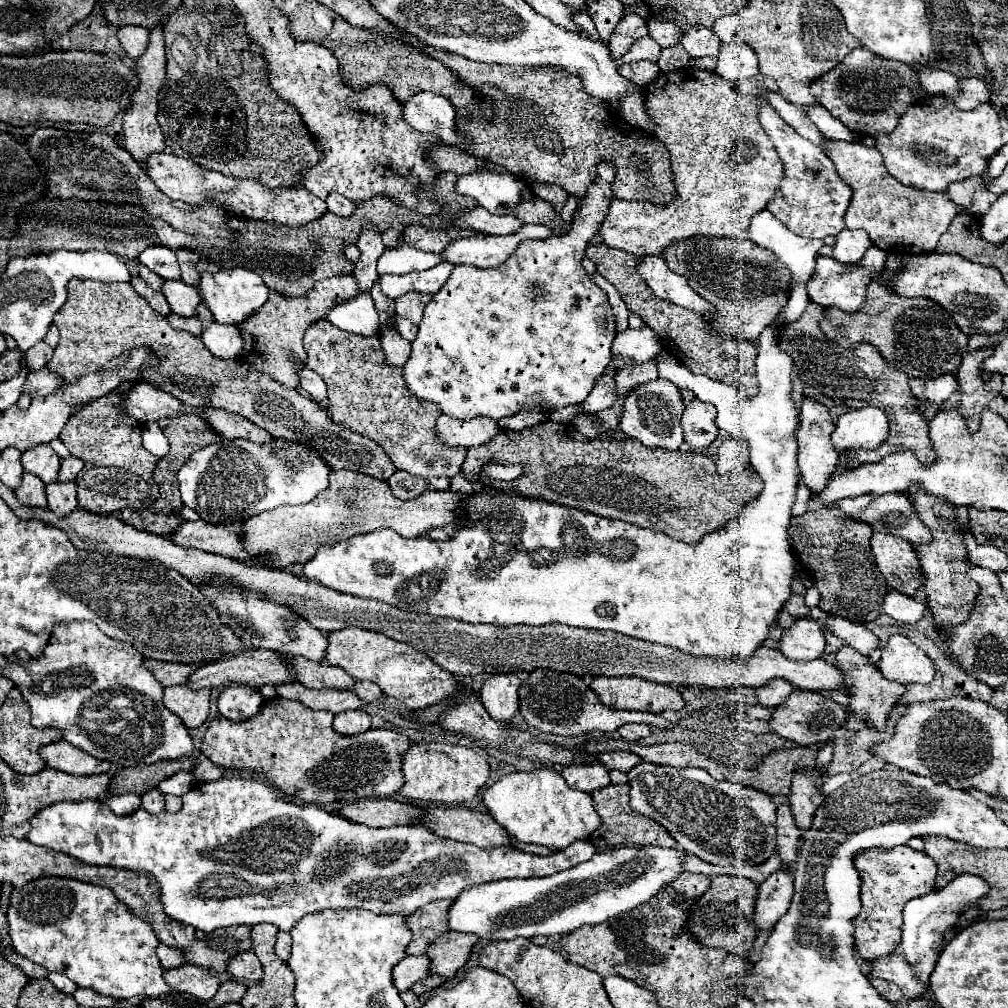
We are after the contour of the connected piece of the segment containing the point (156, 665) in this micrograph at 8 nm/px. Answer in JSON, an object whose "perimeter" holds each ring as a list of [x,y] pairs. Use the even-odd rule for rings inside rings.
{"perimeter":[[[145,660],[143,666],[151,670],[151,674],[161,682],[161,686],[177,686],[187,682],[187,674],[191,670],[197,670],[199,666],[181,666],[175,662],[155,662],[155,660]]]}

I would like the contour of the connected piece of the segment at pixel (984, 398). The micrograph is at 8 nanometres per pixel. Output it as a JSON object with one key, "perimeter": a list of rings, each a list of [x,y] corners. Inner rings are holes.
{"perimeter":[[[989,346],[969,352],[957,370],[959,384],[961,384],[959,410],[963,418],[967,418],[967,428],[971,432],[979,428],[983,408],[989,406],[989,402],[1001,392],[1003,386],[1001,374],[991,374],[989,380],[983,378],[983,358],[989,358],[991,352],[993,350]]]}

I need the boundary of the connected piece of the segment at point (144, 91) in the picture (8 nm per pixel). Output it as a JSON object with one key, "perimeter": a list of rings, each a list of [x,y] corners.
{"perimeter":[[[163,24],[155,26],[149,34],[149,46],[145,50],[143,56],[137,58],[137,64],[135,64],[135,72],[137,72],[137,78],[139,78],[139,88],[131,94],[131,106],[127,108],[125,112],[125,118],[123,118],[123,130],[125,130],[125,150],[137,158],[137,162],[145,160],[147,154],[151,152],[163,152],[165,150],[165,140],[163,140],[163,134],[161,134],[161,128],[155,120],[155,114],[157,114],[157,94],[159,94],[159,88],[165,80],[165,42],[163,42]]]}

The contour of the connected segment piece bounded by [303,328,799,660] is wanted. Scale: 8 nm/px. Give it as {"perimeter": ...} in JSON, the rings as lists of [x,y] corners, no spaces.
{"perimeter":[[[773,328],[763,330],[759,336],[759,356],[757,356],[757,372],[759,372],[759,392],[755,394],[759,406],[755,408],[755,414],[745,414],[745,420],[749,420],[749,432],[747,432],[747,440],[745,438],[725,438],[719,446],[719,456],[717,456],[717,470],[719,474],[727,474],[731,470],[739,470],[739,468],[749,468],[749,448],[751,448],[751,466],[755,472],[759,472],[759,476],[763,478],[765,486],[759,492],[757,498],[753,498],[743,514],[735,520],[731,520],[727,526],[705,534],[697,544],[687,544],[687,542],[679,542],[673,540],[661,532],[655,530],[645,530],[639,528],[635,524],[627,524],[621,520],[609,520],[609,518],[601,518],[595,516],[591,512],[583,512],[577,508],[567,508],[567,506],[559,506],[559,504],[551,504],[545,500],[523,500],[523,496],[519,496],[517,492],[501,492],[501,490],[481,490],[481,492],[473,492],[465,502],[461,502],[459,510],[471,510],[469,518],[477,522],[477,526],[473,528],[459,528],[455,532],[455,536],[449,542],[437,542],[431,538],[403,538],[393,530],[377,530],[377,532],[369,532],[369,534],[361,534],[355,538],[349,538],[345,542],[339,542],[331,548],[323,548],[319,550],[319,554],[315,554],[315,558],[311,562],[307,562],[303,566],[303,576],[319,582],[331,590],[343,592],[343,594],[427,594],[427,598],[423,598],[423,602],[411,602],[411,606],[403,606],[403,610],[407,612],[419,612],[419,614],[431,614],[431,616],[439,616],[439,618],[453,618],[453,620],[461,620],[461,622],[469,622],[469,624],[501,624],[501,626],[511,626],[511,624],[531,624],[531,626],[541,626],[541,624],[567,624],[567,626],[581,626],[581,628],[591,628],[591,630],[615,630],[621,632],[625,636],[633,636],[633,638],[641,638],[641,640],[649,640],[655,644],[663,644],[663,646],[671,646],[677,648],[681,652],[693,654],[693,656],[713,656],[713,658],[723,658],[723,660],[749,660],[757,648],[763,646],[763,642],[769,636],[771,626],[777,622],[779,612],[783,608],[783,604],[787,602],[787,598],[791,598],[791,582],[793,578],[799,576],[795,558],[791,554],[789,542],[787,542],[787,528],[791,524],[791,506],[795,502],[795,488],[799,482],[799,466],[797,466],[797,424],[799,424],[799,416],[795,410],[795,402],[791,400],[791,372],[793,372],[793,360],[791,356],[787,356],[783,350],[779,350],[777,342],[775,342],[775,332]]]}

